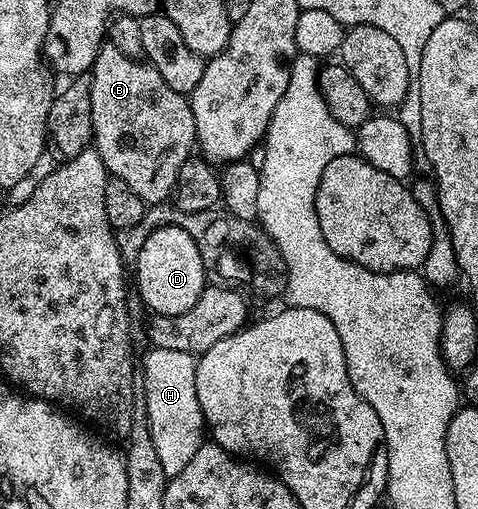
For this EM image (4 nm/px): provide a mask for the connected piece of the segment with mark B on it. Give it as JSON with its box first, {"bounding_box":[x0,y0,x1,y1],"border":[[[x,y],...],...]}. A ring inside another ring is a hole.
{"bounding_box":[90,43,196,206],"border":[[[111,43],[101,45],[90,76],[92,140],[98,155],[102,155],[102,163],[108,168],[109,174],[122,179],[122,183],[126,183],[126,187],[130,187],[130,191],[134,191],[134,195],[138,195],[138,199],[142,199],[145,206],[167,202],[172,196],[172,188],[176,186],[178,171],[182,171],[182,163],[186,163],[193,156],[196,145],[191,100],[167,85],[166,79],[158,75],[153,65],[128,57]]]}

